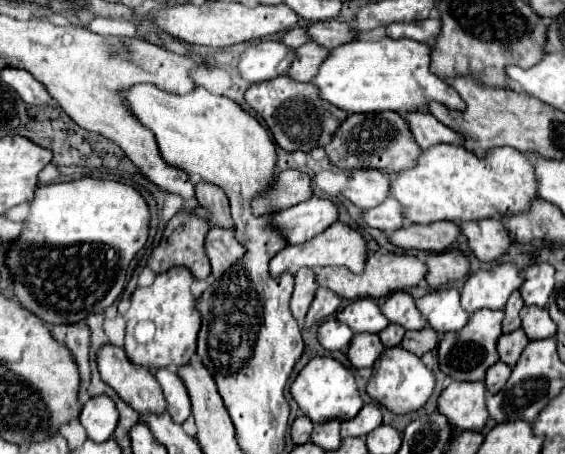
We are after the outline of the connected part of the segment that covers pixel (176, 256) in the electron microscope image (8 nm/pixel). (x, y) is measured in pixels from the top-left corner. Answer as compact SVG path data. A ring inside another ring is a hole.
M183 206L171 218L169 226L165 228L165 238L161 240L159 248L155 248L153 254L151 254L151 258L149 258L149 268L155 274L161 274L161 272L167 272L171 266L187 266L197 280L205 280L211 274L209 258L205 256L205 234L207 232L209 232L209 222L203 220L203 218L199 218L195 214L195 208ZM169 236L173 236L173 242L169 240Z

